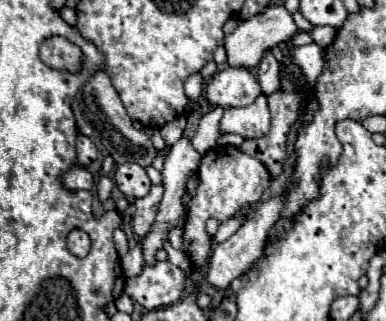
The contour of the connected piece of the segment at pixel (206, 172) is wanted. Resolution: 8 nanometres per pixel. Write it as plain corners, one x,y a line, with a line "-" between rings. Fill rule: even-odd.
218,146
202,158
198,168
198,182
196,198
188,204
188,216
184,224
184,252
190,256
194,268
202,268
212,250
212,236
206,234
204,226
206,220
214,216
224,222
228,220
228,214
240,210
242,204
256,204
262,198
264,188
270,186
270,174
260,160
240,152
236,146

